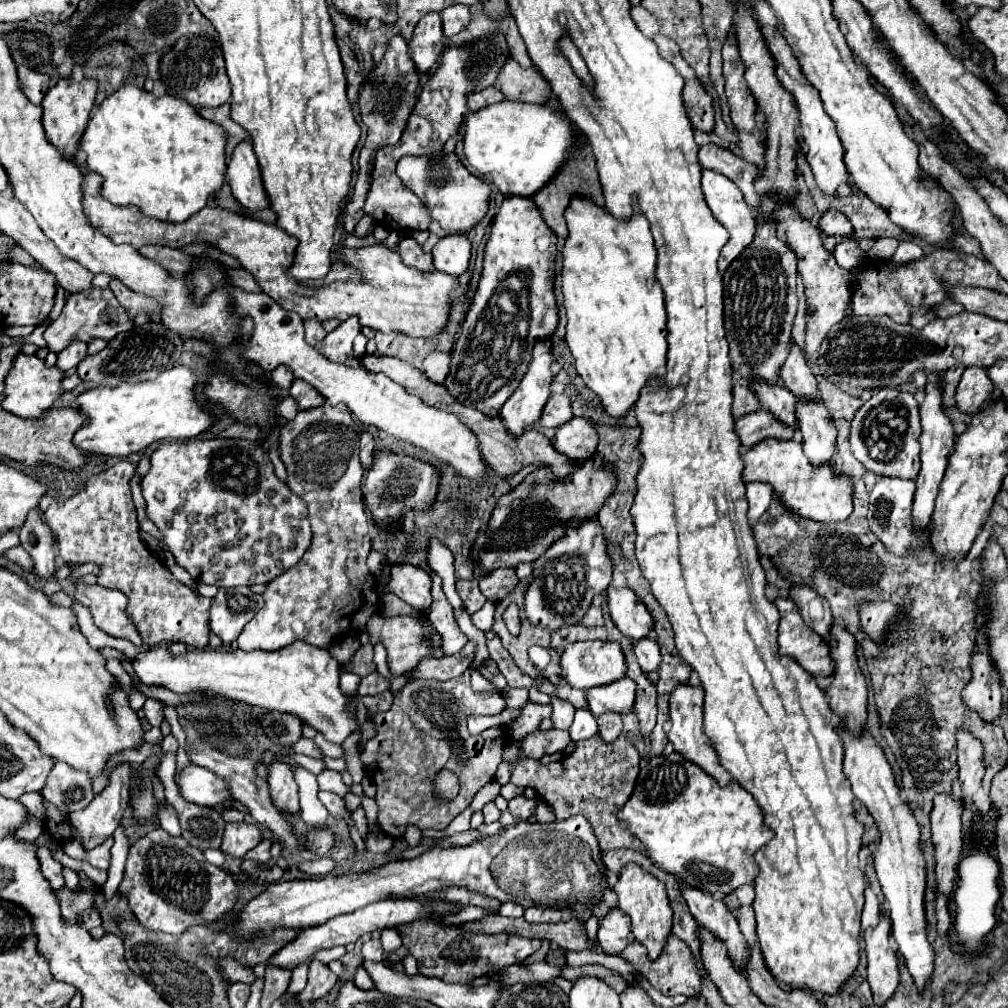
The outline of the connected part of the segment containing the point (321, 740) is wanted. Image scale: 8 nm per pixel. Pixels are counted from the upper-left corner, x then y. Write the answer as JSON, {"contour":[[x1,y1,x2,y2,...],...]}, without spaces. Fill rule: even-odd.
{"contour":[[317,733,317,737,313,737,313,741,315,741,315,745,317,745,327,757,343,757,341,747,339,747,337,743,329,743,321,733]]}

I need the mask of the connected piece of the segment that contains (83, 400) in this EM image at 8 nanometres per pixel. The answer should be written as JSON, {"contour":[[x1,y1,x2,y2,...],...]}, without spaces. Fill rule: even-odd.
{"contour":[[177,365,169,371,163,371,155,381,143,381,143,383,121,383,117,387,95,387,85,393,81,393,75,403,77,411,87,417,87,423,77,429,73,435,73,445,79,447,85,453,105,455,105,457,127,457,131,453,141,453,147,449,153,441,165,441,165,439,189,439,199,435,201,431,211,427,211,417,197,405,193,387,197,383,197,377,193,369]]}

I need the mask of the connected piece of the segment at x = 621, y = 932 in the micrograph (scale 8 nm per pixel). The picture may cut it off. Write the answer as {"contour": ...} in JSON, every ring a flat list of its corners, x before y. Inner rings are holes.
{"contour":[[621,909,609,911,601,921,599,921,599,931,597,931,597,941,599,947,605,955,617,955,629,945,629,917,621,913]]}

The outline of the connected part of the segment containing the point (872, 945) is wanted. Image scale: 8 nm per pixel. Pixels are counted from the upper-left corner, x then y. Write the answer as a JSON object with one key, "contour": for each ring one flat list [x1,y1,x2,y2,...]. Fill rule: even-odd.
{"contour":[[881,915,877,929,865,931,865,953,867,953,867,981,871,985,875,1005,883,1007,899,987,899,965,895,949,891,945,891,921]]}

